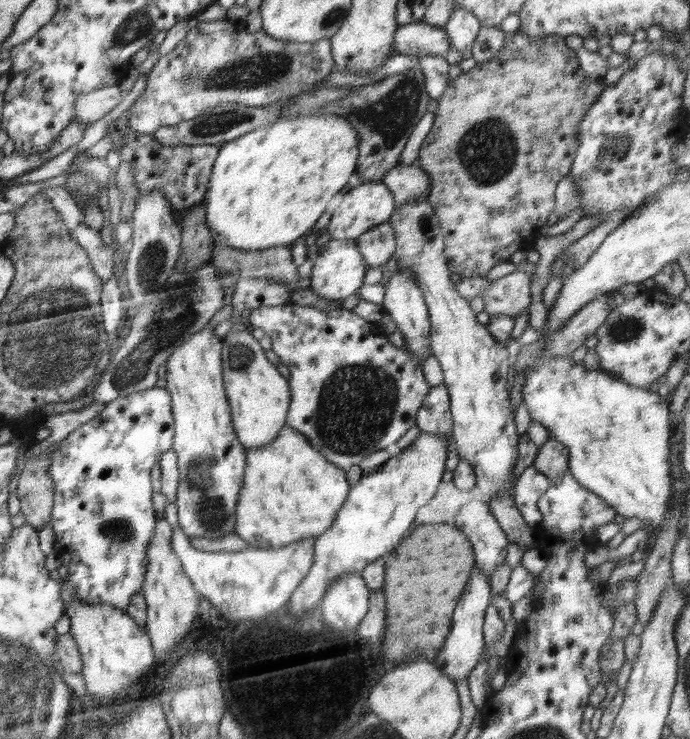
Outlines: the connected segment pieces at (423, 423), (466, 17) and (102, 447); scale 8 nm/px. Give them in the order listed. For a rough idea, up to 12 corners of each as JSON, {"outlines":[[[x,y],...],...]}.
{"outlines":[[[444,383],[430,387],[418,409],[416,425],[424,432],[446,433],[453,420]],[[455,5],[443,28],[450,46],[473,46],[481,25],[474,13]],[[154,386],[52,451],[55,553],[88,605],[142,590],[150,470],[173,445]]]}

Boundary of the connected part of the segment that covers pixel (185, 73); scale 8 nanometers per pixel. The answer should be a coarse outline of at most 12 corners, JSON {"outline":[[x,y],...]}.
{"outline":[[225,18],[161,56],[129,106],[140,134],[324,81],[330,39]]}

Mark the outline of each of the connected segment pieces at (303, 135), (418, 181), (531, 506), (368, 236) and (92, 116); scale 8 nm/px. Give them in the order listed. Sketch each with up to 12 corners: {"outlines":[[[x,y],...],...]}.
{"outlines":[[[296,116],[224,142],[209,228],[294,243],[353,182],[358,131]],[[401,161],[381,180],[396,207],[422,201],[431,178],[417,163]],[[533,464],[518,476],[513,496],[527,525],[542,514],[538,500],[550,479]],[[389,223],[357,239],[368,268],[382,268],[395,254]],[[119,85],[78,96],[74,121],[92,123],[122,102]]]}

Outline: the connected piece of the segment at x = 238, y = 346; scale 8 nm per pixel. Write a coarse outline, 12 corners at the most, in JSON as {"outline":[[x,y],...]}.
{"outline":[[251,328],[221,342],[224,390],[246,449],[286,425],[291,388]]}

